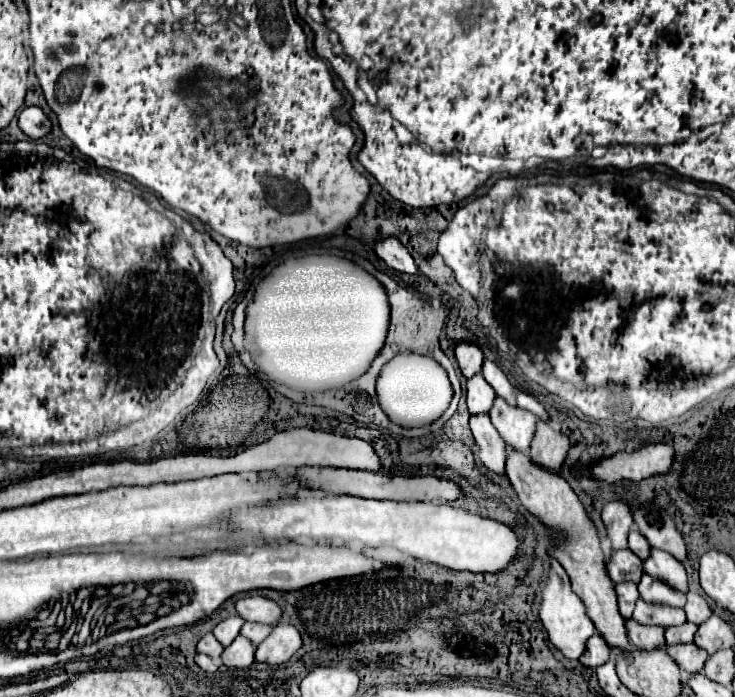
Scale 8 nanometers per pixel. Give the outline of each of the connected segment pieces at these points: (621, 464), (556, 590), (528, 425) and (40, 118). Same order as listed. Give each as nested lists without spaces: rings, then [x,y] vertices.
[[[651,444],[643,450],[631,454],[619,452],[611,460],[601,460],[591,468],[593,476],[617,482],[617,480],[641,480],[645,476],[655,476],[657,472],[667,472],[673,460],[673,448],[667,444]]]
[[[549,556],[549,570],[547,570],[547,578],[543,582],[543,590],[541,590],[541,606],[539,606],[539,618],[549,634],[549,640],[567,656],[577,660],[581,656],[581,650],[585,650],[585,642],[587,638],[595,632],[593,620],[587,616],[585,606],[581,604],[581,598],[571,590],[571,582],[567,572],[563,570],[563,566]]]
[[[495,398],[493,412],[489,414],[489,418],[509,448],[521,454],[529,452],[537,428],[535,416],[529,416],[529,412],[521,412],[519,408],[509,408],[505,400]]]
[[[23,108],[19,114],[19,128],[33,140],[43,138],[51,130],[51,120],[41,108]]]

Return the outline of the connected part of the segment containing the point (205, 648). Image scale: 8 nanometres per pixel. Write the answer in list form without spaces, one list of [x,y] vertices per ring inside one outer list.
[[[209,632],[209,634],[205,634],[205,636],[199,640],[197,652],[205,652],[205,654],[211,656],[211,658],[219,658],[221,652],[223,652],[223,646],[221,646],[221,644],[217,642],[217,638]]]

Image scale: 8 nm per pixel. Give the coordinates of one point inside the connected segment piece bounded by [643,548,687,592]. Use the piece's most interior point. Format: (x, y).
(661, 564)

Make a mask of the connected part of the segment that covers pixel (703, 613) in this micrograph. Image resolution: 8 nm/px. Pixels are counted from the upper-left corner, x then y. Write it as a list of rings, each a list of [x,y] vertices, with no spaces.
[[[691,590],[687,594],[687,604],[683,610],[687,614],[687,620],[695,624],[701,624],[701,620],[707,620],[707,616],[711,616],[711,608],[705,602],[705,598],[701,598],[697,592],[691,592]]]

